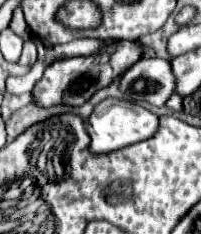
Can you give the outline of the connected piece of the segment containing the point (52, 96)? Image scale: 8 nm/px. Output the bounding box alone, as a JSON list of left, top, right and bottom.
[33,40,145,106]

